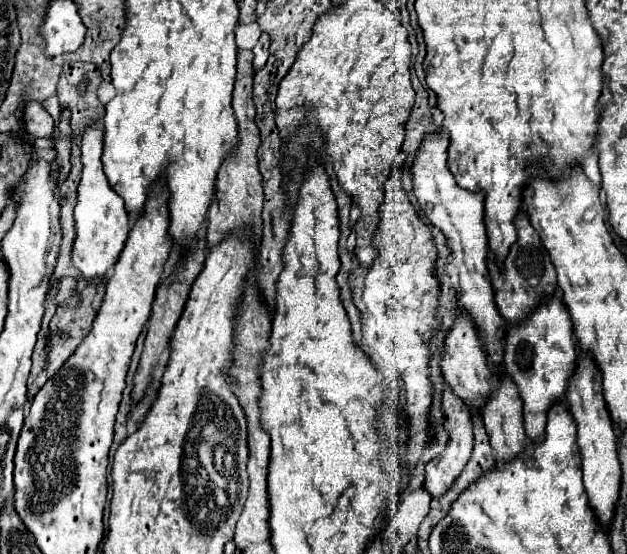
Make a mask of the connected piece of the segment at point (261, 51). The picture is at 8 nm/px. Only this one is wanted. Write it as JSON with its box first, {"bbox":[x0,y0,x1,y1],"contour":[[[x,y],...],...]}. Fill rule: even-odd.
{"bbox":[253,33,269,69],"contour":[[[261,33],[257,45],[253,47],[253,55],[255,55],[255,69],[261,69],[265,63],[267,63],[267,57],[269,57],[269,35],[267,33]]]}

